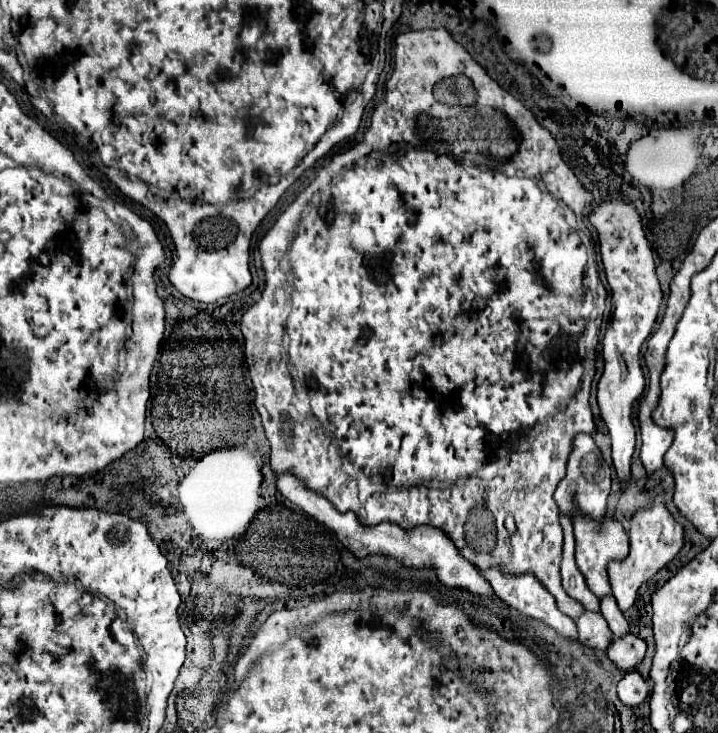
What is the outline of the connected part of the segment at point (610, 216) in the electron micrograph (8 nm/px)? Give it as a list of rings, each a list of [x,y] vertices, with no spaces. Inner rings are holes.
[[[608,196],[608,200],[590,214],[590,224],[600,234],[600,256],[606,268],[606,280],[612,288],[612,320],[606,326],[602,342],[604,372],[598,380],[598,406],[612,438],[612,460],[618,480],[626,484],[632,478],[630,460],[636,446],[632,408],[646,384],[640,366],[640,348],[654,328],[662,290],[654,274],[654,252],[644,236],[640,216],[624,196]]]

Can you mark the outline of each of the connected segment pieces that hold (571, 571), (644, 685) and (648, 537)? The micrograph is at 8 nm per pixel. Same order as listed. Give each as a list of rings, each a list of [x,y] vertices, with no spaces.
[[[560,520],[564,530],[564,554],[562,554],[562,586],[574,598],[590,612],[600,612],[600,600],[586,588],[586,582],[582,580],[582,574],[578,572],[578,566],[574,562],[574,534],[570,520]]]
[[[626,672],[624,678],[618,682],[618,698],[626,706],[638,706],[646,700],[650,692],[648,682],[638,672]]]
[[[654,498],[650,508],[638,510],[634,514],[632,526],[630,526],[630,554],[628,554],[626,560],[614,562],[608,568],[610,586],[612,586],[614,598],[616,598],[622,612],[626,612],[634,604],[638,588],[648,578],[652,578],[658,570],[662,570],[680,552],[682,544],[684,544],[684,528],[682,528],[682,524],[678,524],[670,516],[662,498]]]

